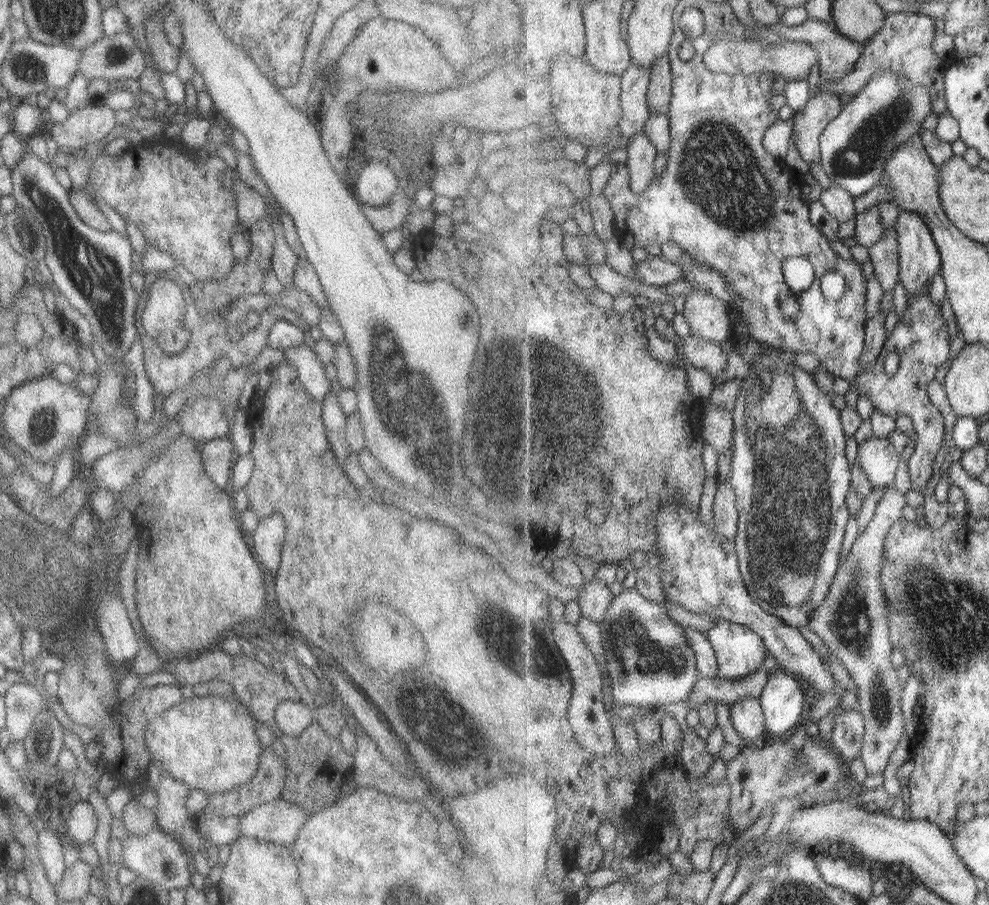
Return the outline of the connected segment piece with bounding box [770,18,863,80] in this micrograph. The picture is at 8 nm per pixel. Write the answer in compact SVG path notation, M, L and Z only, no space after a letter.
M809 19L801 26L787 26L783 21L770 25L770 28L782 34L787 41L806 42L811 44L818 56L818 69L823 80L841 80L850 72L853 72L855 65L863 56L863 44L843 36L831 24L825 21Z

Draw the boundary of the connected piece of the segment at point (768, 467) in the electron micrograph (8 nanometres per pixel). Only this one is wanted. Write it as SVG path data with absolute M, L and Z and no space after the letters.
M764 346L764 354L759 361L750 366L750 372L743 380L743 388L740 392L734 413L734 457L732 464L732 475L730 484L737 493L737 506L740 514L738 524L738 535L735 538L739 563L742 568L743 577L746 580L747 589L755 603L759 604L767 613L783 620L789 627L809 626L811 615L819 606L826 602L830 594L831 586L835 582L840 563L842 562L842 551L846 538L846 526L852 515L848 509L846 498L851 489L852 465L845 456L848 434L845 432L841 420L841 410L837 410L831 403L831 392L824 394L823 390L815 383L811 373L796 367L793 363L785 361L788 353L772 346Z

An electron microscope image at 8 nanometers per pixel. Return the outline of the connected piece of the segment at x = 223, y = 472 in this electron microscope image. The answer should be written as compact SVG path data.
M227 436L204 443L200 451L200 459L204 473L218 488L227 491L230 486L232 444Z

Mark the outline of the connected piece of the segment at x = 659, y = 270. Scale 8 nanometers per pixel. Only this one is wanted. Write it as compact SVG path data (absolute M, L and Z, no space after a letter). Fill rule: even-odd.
M649 255L637 264L643 283L663 287L686 278L686 270L680 263L669 262L661 255Z

